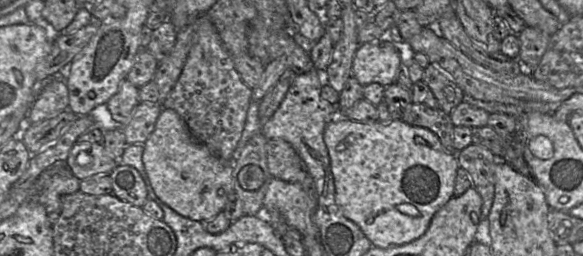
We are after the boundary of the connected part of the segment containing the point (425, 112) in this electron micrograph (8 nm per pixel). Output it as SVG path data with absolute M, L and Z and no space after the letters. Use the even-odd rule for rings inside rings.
M409 104L403 110L402 120L407 124L423 127L434 132L445 151L456 154L453 147L453 125L451 118L441 108L430 108L424 104Z

